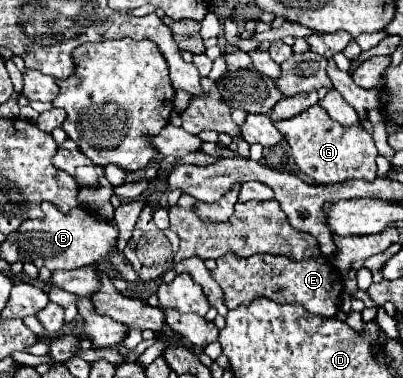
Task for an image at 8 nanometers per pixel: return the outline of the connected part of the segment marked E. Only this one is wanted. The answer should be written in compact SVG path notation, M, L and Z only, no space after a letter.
M228 254L218 258L218 266L212 270L212 278L220 284L224 292L224 304L232 310L236 306L248 306L256 298L268 298L276 304L298 304L312 314L336 316L340 310L340 294L344 292L344 282L340 272L330 264L330 260L300 260L294 262L288 256L254 254L248 258Z

